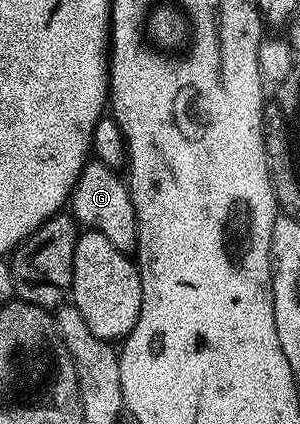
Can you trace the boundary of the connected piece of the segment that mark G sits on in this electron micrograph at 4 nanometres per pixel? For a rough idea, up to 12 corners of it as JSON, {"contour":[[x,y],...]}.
{"contour":[[87,159],[68,208],[116,250],[138,246],[127,181]]}

